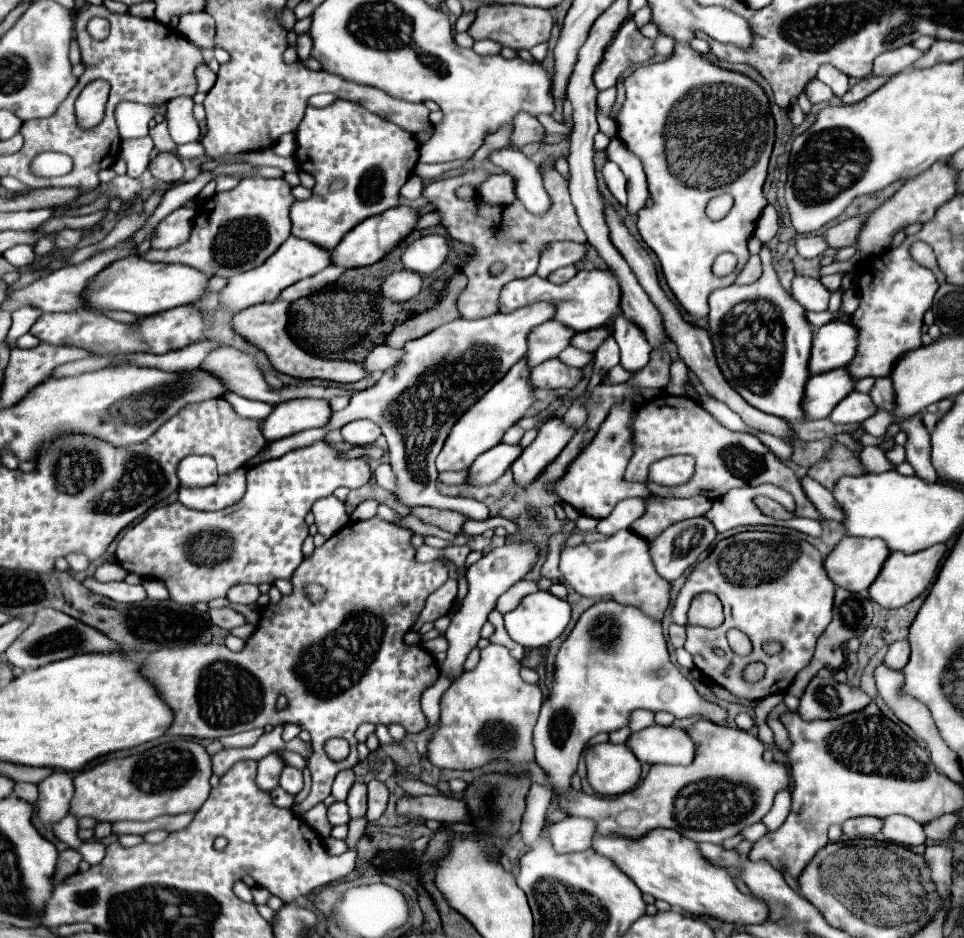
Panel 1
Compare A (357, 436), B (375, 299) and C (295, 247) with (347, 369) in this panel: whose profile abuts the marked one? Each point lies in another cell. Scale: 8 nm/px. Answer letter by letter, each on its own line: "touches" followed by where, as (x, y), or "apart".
A: apart
B: touches (306, 350)
C: touches (256, 303)

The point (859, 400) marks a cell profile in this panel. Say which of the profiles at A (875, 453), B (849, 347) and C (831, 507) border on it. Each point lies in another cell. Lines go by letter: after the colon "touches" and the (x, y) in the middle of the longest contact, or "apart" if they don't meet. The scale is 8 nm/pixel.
A: apart
B: apart
C: apart

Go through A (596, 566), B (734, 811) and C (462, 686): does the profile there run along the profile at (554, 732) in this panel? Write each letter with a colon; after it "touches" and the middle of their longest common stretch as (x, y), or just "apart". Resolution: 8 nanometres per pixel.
A: touches (630, 605)
B: touches (558, 794)
C: touches (533, 730)

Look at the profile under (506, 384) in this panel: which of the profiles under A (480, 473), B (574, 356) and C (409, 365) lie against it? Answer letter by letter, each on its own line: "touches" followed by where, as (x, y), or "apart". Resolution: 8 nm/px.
A: touches (482, 453)
B: apart
C: touches (470, 407)

